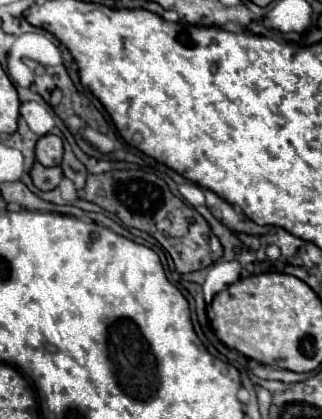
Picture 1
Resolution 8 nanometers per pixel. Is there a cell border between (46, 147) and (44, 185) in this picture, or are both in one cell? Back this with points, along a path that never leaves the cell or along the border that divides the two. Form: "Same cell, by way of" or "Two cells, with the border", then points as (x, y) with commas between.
Two cells, with the border (37, 161), (41, 163), (41, 165), (44, 165), (45, 167), (60, 166)

